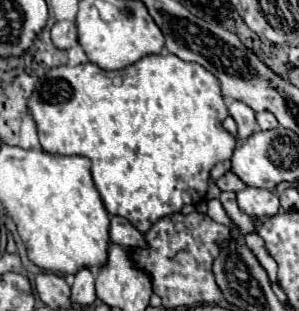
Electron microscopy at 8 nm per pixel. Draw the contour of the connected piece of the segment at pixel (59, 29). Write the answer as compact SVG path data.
M57 22L51 28L51 40L59 50L69 50L77 46L77 30L73 22Z

